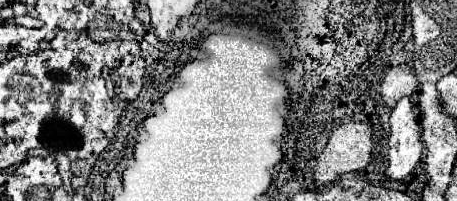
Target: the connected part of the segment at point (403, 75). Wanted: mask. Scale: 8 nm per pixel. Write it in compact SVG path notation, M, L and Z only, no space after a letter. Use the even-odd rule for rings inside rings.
M409 65L393 67L381 83L381 97L383 97L385 105L389 105L393 109L397 99L401 99L405 95L413 95L417 91L417 87L419 87L419 81L415 79L415 73L411 71Z

